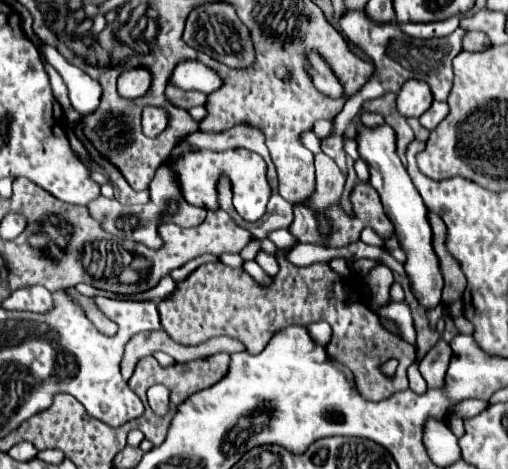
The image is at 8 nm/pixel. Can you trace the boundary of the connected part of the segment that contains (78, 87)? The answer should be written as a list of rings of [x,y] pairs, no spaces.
[[[45,44],[43,46],[43,54],[47,58],[47,62],[61,74],[67,90],[69,90],[69,100],[71,106],[79,112],[79,114],[89,114],[99,106],[99,98],[101,98],[101,86],[87,76],[83,70],[79,70],[77,66],[69,64],[57,48]]]

